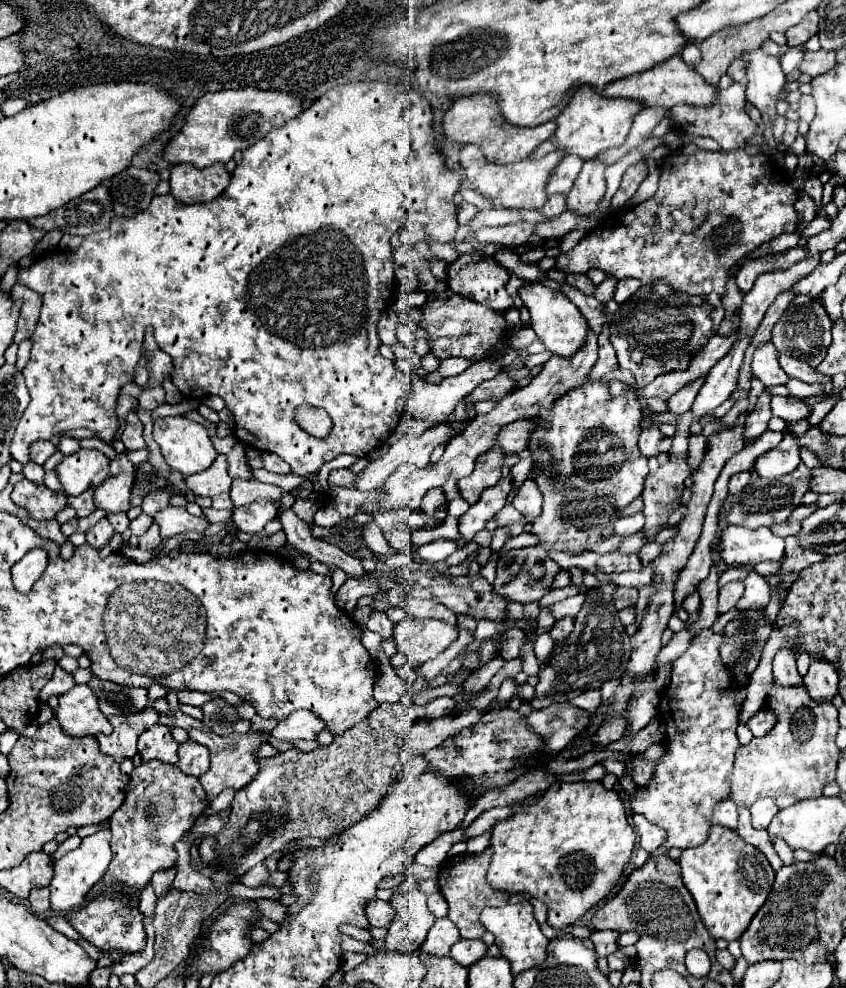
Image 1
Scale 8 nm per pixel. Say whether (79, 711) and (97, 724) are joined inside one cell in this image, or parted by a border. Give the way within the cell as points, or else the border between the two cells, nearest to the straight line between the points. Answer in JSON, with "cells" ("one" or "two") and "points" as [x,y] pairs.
{"cells":"one","points":[[96,724]]}

